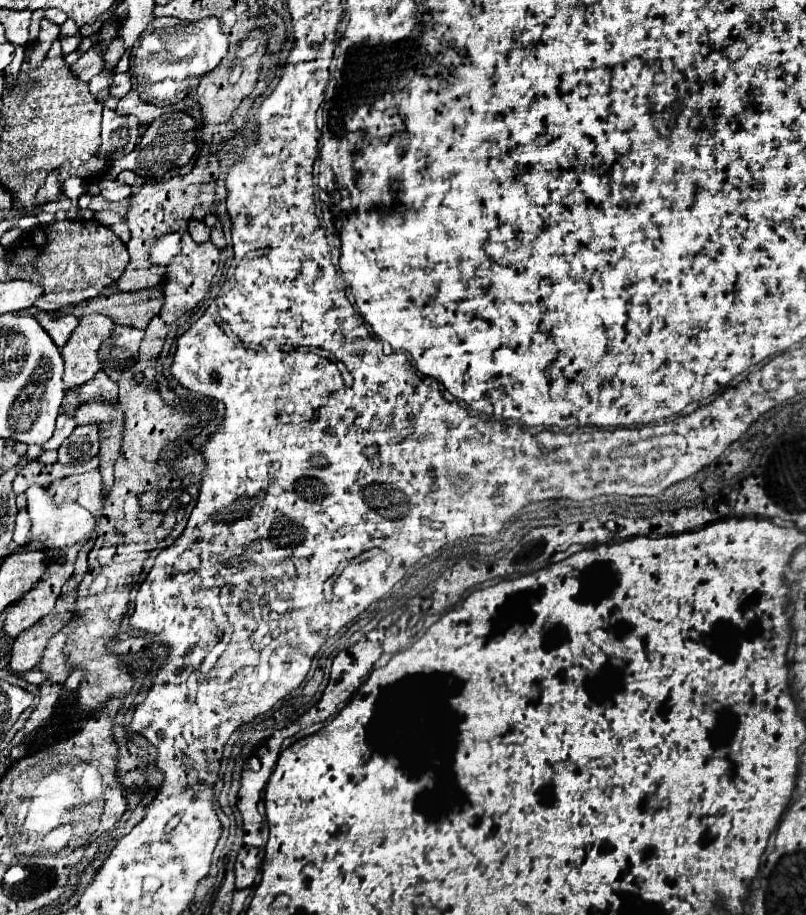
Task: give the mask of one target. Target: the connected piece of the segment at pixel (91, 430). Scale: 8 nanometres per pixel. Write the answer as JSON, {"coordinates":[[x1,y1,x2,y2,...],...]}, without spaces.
{"coordinates":[[87,424,87,426,77,426,75,434,63,442,59,448,59,462,61,464,79,464,87,462,99,452,99,428,97,424]]}

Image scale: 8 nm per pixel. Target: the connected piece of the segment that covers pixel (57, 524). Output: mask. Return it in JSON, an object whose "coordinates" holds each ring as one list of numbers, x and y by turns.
{"coordinates":[[31,486,27,492,27,512,31,516,33,528,31,528,31,546,47,546,49,550,55,548,67,548,73,546,77,542,81,542,85,536,89,536,95,526,97,526,97,516,91,514,89,510,85,510,83,506,79,506,75,500,65,500,61,504,55,504,47,492,47,488,43,486]]}

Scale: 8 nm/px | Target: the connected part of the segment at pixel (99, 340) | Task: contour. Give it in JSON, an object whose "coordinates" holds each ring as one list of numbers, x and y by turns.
{"coordinates":[[103,314,83,316,79,320,79,326,73,330,67,344,61,348,61,356,65,360,65,392,85,384,101,370,97,352,101,344,111,336,113,328,113,320]]}

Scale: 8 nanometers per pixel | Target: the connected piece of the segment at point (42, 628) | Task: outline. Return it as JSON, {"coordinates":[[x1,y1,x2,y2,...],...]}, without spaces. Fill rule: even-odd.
{"coordinates":[[67,596,67,600,59,598,51,614,47,614,41,622,19,634,11,650,11,664,9,664,11,670,23,674,37,668,49,638,55,636,71,620,73,612,75,612,75,598,73,596,71,598]]}

